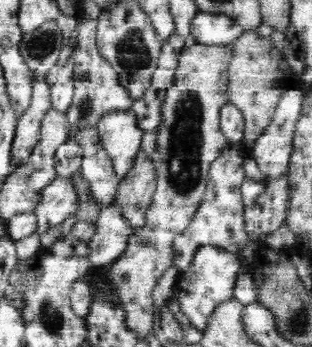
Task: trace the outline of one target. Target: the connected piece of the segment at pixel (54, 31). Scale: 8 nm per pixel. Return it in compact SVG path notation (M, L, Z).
M45 21L39 27L23 33L20 53L24 58L47 58L61 45L61 29L55 21Z

